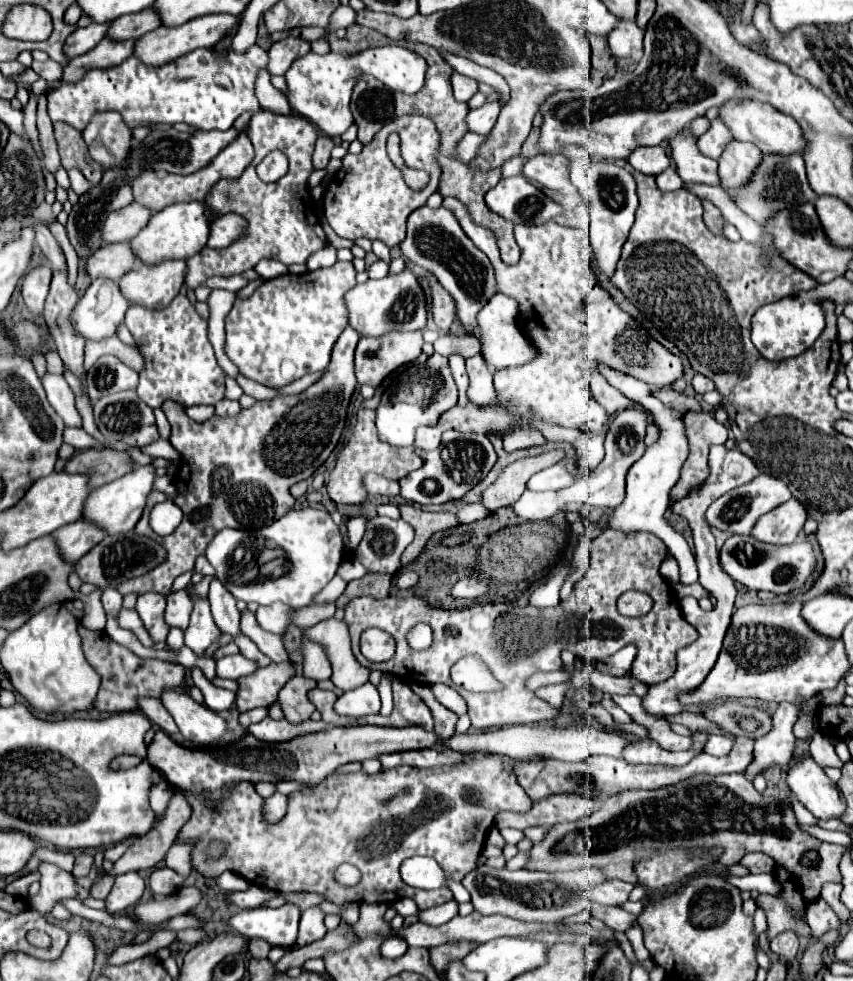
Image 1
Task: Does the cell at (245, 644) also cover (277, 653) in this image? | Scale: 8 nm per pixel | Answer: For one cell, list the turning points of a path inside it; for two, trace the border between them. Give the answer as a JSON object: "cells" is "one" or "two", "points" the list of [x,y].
{"cells":"two","points":[[243,635],[250,638],[258,646],[260,652],[266,654],[272,662]]}

